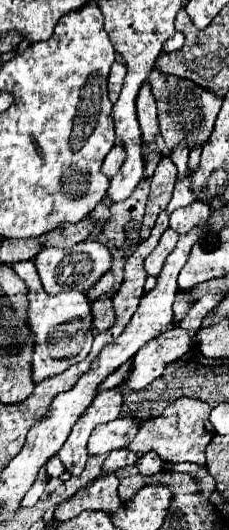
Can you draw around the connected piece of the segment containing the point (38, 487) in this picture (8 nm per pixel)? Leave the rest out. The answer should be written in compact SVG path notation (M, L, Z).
M41 469L41 473L37 475L33 487L25 493L25 497L23 497L23 501L21 501L21 507L33 507L39 499L43 499L43 493L45 493L47 483L49 483L49 475L47 475L45 469Z

